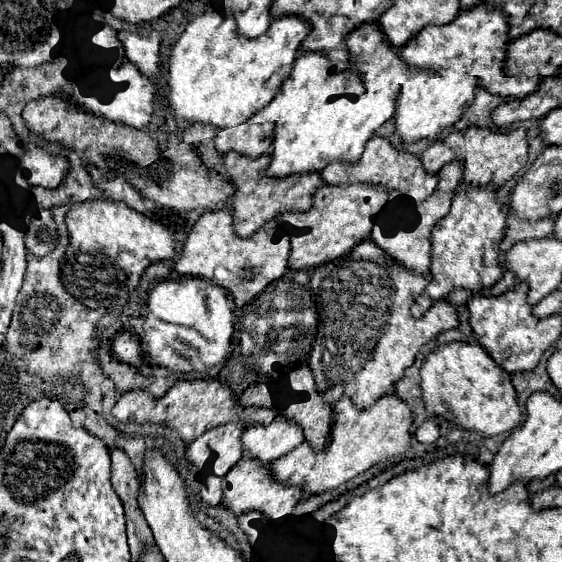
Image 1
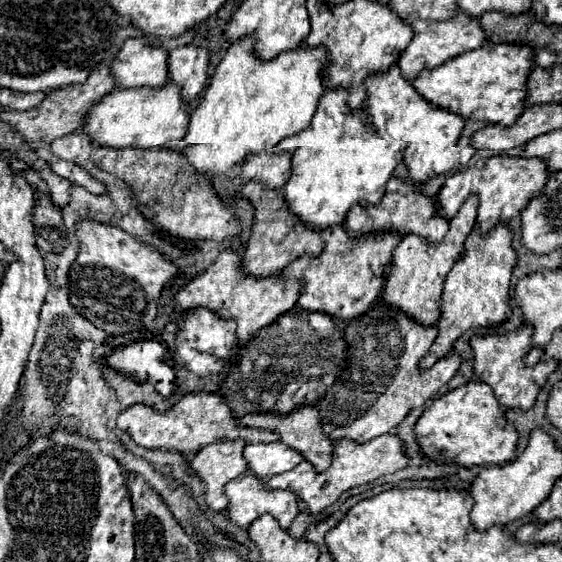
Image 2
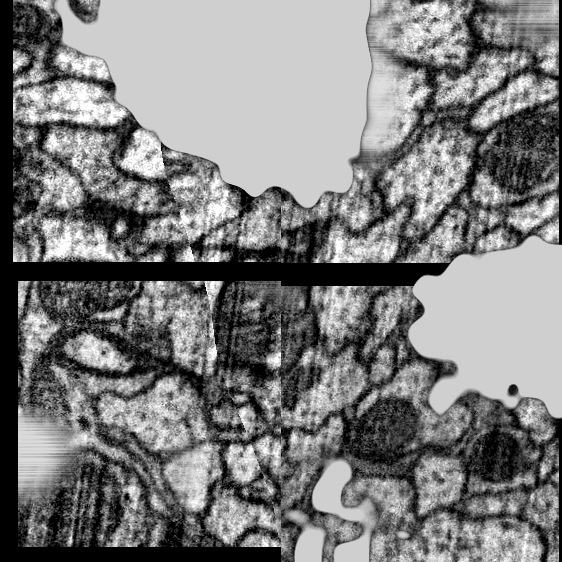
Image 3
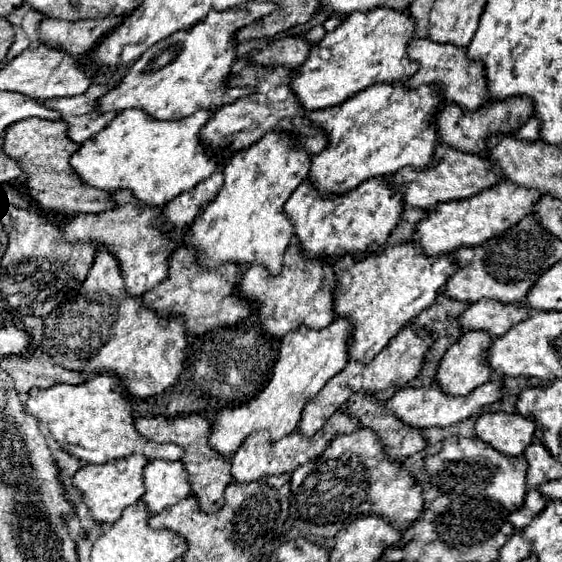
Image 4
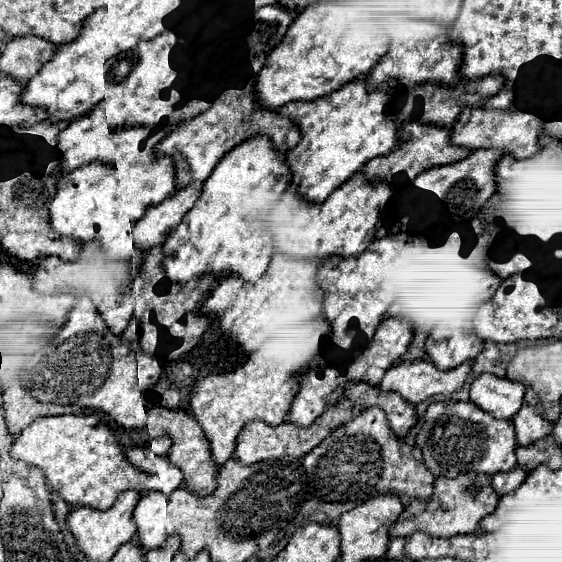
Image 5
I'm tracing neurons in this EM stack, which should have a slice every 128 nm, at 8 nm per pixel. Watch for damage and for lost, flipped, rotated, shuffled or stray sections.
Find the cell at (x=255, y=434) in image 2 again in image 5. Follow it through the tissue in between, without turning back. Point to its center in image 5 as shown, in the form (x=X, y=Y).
(x=81, y=457)

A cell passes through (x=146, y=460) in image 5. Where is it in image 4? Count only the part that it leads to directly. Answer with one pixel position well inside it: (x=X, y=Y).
(x=209, y=477)

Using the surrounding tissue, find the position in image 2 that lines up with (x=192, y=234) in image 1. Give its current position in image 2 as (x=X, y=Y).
(x=218, y=256)

